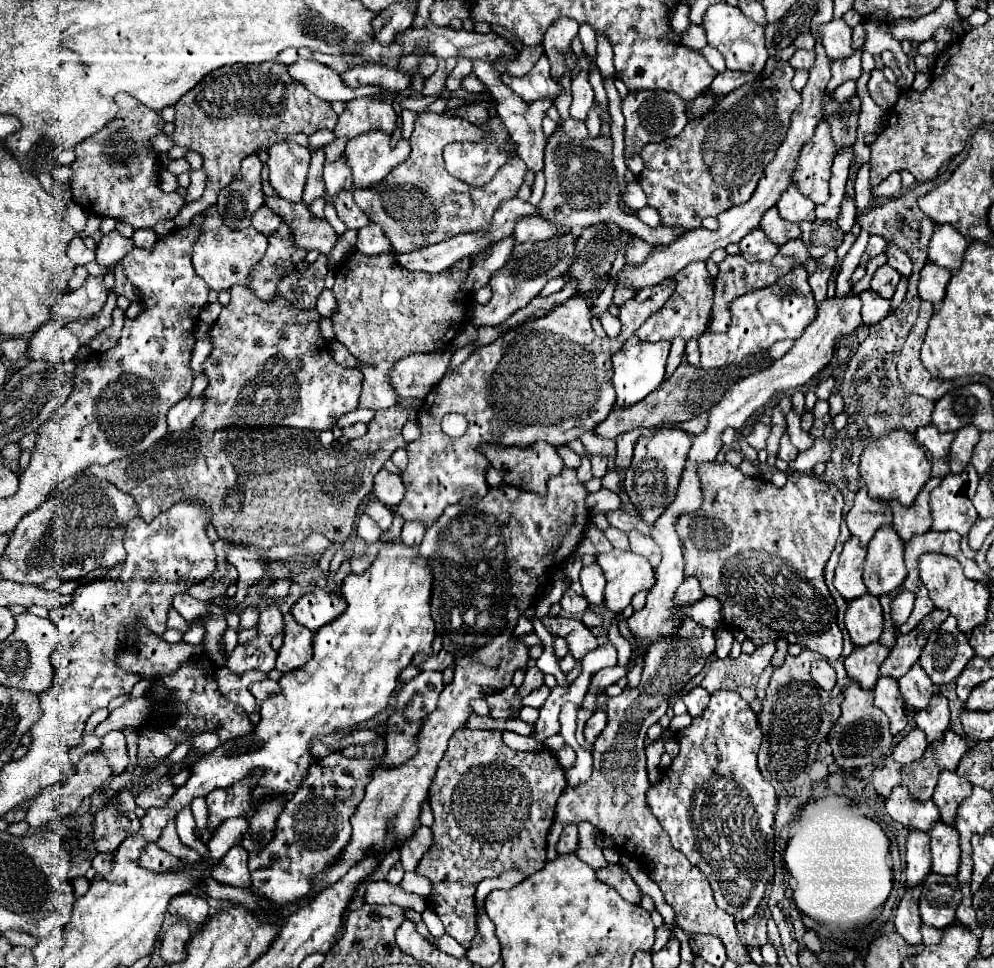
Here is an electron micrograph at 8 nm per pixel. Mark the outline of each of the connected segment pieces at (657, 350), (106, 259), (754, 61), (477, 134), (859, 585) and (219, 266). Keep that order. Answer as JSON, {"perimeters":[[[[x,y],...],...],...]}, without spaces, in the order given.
{"perimeters":[[[[634,335],[624,343],[624,347],[612,357],[614,363],[614,389],[616,389],[616,405],[626,407],[632,403],[638,403],[648,393],[652,393],[662,381],[664,381],[664,367],[670,353],[670,341],[658,341],[658,343],[644,343],[636,339]]],[[[112,231],[108,235],[104,235],[98,243],[98,265],[102,267],[114,267],[130,249],[134,247],[132,239],[124,239],[118,231]]],[[[720,3],[720,5],[710,5],[704,13],[704,21],[702,27],[706,31],[706,39],[708,45],[712,45],[714,49],[718,49],[726,61],[726,69],[730,71],[750,71],[754,75],[764,71],[766,59],[768,59],[768,51],[764,45],[764,27],[754,23],[752,19],[748,19],[738,7],[732,7],[728,3]]],[[[420,111],[409,140],[410,157],[386,175],[386,191],[382,183],[366,189],[352,187],[356,205],[370,217],[372,223],[382,227],[396,253],[414,251],[416,247],[440,243],[452,235],[484,227],[484,223],[492,221],[492,215],[502,201],[516,197],[526,173],[524,161],[520,157],[512,157],[484,187],[468,185],[444,169],[442,151],[448,143],[480,141],[482,133],[482,129],[466,119],[450,117],[446,113]]],[[[856,537],[848,539],[840,553],[840,561],[834,575],[834,587],[846,601],[858,599],[868,591],[862,581],[864,559],[866,559],[866,549],[860,545],[860,541]]],[[[210,205],[202,215],[204,223],[200,225],[200,235],[192,251],[192,265],[196,275],[200,275],[214,291],[244,285],[248,281],[248,271],[252,271],[252,267],[260,261],[260,255],[264,255],[264,247],[268,247],[268,237],[260,235],[260,231],[256,231],[254,227],[246,227],[240,231],[228,229],[228,225],[216,211],[216,205]]]]}

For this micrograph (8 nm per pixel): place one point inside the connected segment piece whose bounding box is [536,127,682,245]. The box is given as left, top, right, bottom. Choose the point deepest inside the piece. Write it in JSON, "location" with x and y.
{"location":[568,201]}

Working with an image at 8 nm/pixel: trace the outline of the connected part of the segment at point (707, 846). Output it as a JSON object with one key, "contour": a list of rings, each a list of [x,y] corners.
{"contour":[[[716,691],[712,693],[710,707],[704,715],[692,719],[686,729],[678,731],[676,741],[680,753],[672,759],[672,765],[660,781],[648,789],[648,807],[668,833],[672,847],[682,851],[692,865],[700,865],[700,871],[708,877],[714,889],[718,907],[734,915],[736,923],[744,921],[754,915],[768,881],[774,877],[774,813],[778,809],[776,791],[756,765],[762,741],[756,715],[734,691]]]}

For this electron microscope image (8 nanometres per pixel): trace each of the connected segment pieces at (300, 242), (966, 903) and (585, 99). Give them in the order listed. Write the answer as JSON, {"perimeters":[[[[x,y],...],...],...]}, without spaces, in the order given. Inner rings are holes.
{"perimeters":[[[[270,197],[266,199],[268,207],[272,207],[272,211],[276,211],[286,223],[292,223],[292,233],[296,235],[296,245],[304,247],[304,249],[318,249],[322,255],[330,255],[332,247],[338,241],[336,231],[332,229],[332,225],[324,219],[314,217],[308,211],[306,203],[292,203],[280,197]]],[[[962,887],[962,889],[964,889],[964,897],[962,897],[962,903],[960,903],[958,909],[956,909],[956,919],[958,919],[964,927],[968,927],[970,931],[978,931],[976,913],[974,913],[974,909],[972,909],[972,895],[970,895],[970,891],[968,891],[966,887]]],[[[586,53],[578,57],[578,75],[572,79],[572,105],[570,105],[570,117],[584,121],[586,111],[594,107],[594,91],[588,81],[588,75],[592,71],[592,61],[588,59]]]]}

